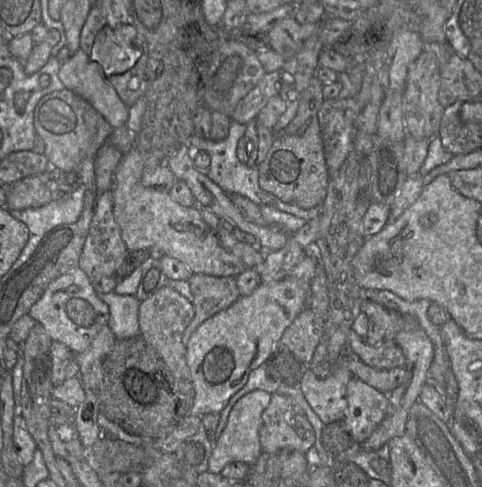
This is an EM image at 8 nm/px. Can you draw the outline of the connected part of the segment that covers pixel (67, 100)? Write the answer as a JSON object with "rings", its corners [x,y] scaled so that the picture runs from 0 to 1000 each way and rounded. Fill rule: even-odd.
{"rings":[[[141,183],[108,189],[83,203],[71,226],[71,263],[91,292],[89,316],[116,351],[147,351],[172,326],[197,324],[237,267],[191,216]]]}

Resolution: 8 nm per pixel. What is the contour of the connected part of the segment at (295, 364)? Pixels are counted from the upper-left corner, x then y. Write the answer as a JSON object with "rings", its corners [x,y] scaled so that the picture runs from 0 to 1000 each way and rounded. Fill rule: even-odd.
{"rings":[[[579,708],[552,741],[554,770],[600,793],[622,789],[627,770],[637,754],[622,745],[606,723]]]}

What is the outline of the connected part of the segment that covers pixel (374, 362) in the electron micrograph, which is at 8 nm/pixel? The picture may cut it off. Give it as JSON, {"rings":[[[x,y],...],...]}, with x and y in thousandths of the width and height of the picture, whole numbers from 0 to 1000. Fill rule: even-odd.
{"rings":[[[732,676],[722,684],[720,713],[755,747],[790,760],[807,760],[820,754],[838,754],[840,731],[820,700],[793,700],[780,708],[768,708],[739,686]]]}

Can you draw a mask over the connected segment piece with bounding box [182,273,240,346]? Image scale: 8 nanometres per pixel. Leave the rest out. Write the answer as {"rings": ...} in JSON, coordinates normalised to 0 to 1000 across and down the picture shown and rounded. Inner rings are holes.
{"rings":[[[400,561],[390,579],[400,606],[396,622],[402,632],[402,651],[378,690],[378,702],[384,710],[413,667],[475,630],[498,610],[488,569]]]}

